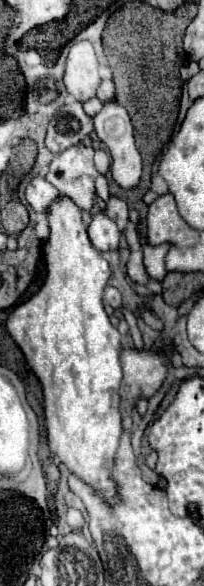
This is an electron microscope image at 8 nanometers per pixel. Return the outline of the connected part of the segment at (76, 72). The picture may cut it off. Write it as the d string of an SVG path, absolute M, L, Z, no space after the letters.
M86 40L74 42L66 58L66 72L64 72L66 90L78 102L86 102L96 94L98 84L100 84L98 60L92 44Z

